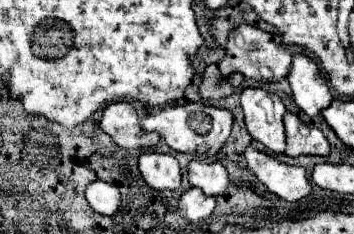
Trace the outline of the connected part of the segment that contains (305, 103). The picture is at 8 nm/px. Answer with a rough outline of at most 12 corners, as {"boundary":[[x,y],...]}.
{"boundary":[[293,56],[287,80],[295,104],[309,118],[333,102],[311,58]]}

